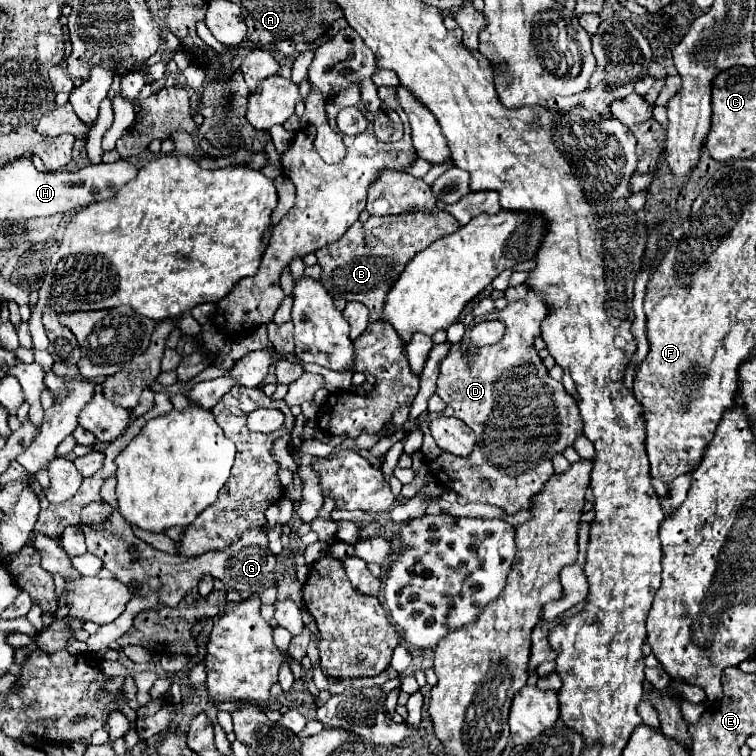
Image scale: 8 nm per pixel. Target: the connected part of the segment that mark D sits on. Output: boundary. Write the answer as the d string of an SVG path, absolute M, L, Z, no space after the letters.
M530 291L522 301L508 303L506 309L502 311L496 309L492 315L486 317L486 319L498 319L506 325L506 335L500 343L492 347L472 347L468 333L474 325L470 325L466 327L466 335L462 341L468 345L468 351L462 353L460 345L452 345L448 355L442 359L436 395L446 401L446 409L442 415L454 415L462 419L476 433L476 447L468 459L446 455L446 451L442 451L436 445L436 441L430 435L430 429L426 427L430 417L422 423L422 431L424 431L422 453L426 465L430 467L430 471L436 473L440 483L452 489L454 493L464 495L468 501L496 505L504 509L508 515L532 507L532 497L540 493L540 487L544 487L544 483L552 475L552 457L556 453L564 453L566 447L572 447L576 437L582 435L582 427L584 427L580 419L580 411L576 407L576 399L564 391L564 385L560 381L550 379L548 369L542 365L542 359L532 345L534 335L540 335L540 323L546 315L548 315L548 307L542 303L542 297Z

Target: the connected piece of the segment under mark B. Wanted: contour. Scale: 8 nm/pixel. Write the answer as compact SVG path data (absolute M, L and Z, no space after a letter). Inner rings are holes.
M442 209L436 211L412 211L394 217L370 217L366 223L356 221L342 239L316 251L318 265L322 267L320 283L334 299L364 303L372 319L376 319L384 307L388 289L396 283L406 263L438 237L454 233L460 223Z

